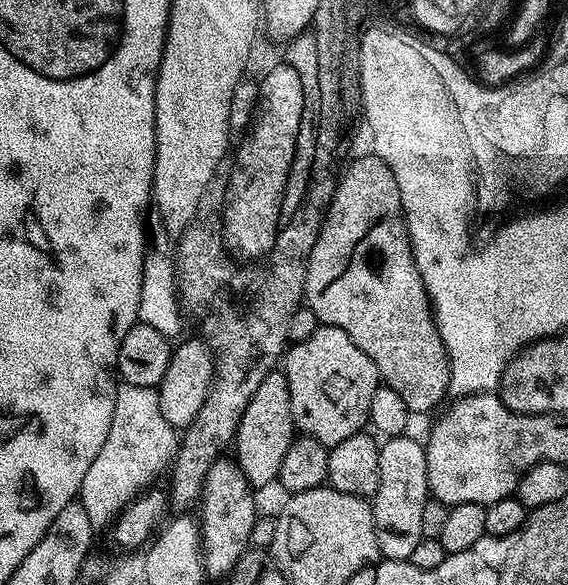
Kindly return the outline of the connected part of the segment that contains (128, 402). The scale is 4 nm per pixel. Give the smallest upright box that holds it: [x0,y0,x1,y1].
[77,382,179,533]

